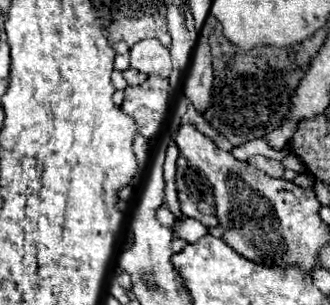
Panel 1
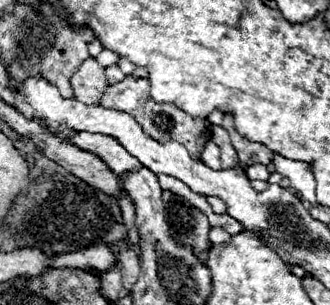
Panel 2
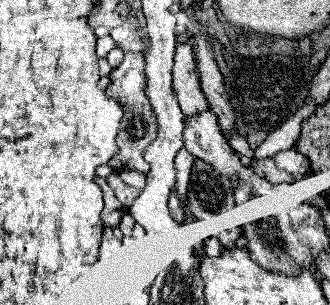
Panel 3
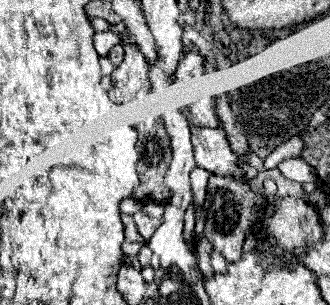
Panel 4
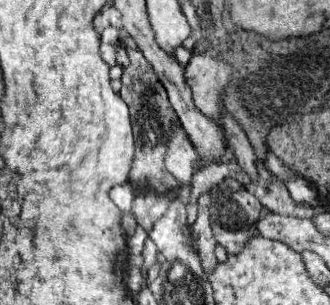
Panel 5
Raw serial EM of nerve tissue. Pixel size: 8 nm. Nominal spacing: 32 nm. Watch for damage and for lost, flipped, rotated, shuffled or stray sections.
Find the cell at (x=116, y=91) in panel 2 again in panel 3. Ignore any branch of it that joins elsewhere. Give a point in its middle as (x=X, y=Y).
(x=127, y=83)

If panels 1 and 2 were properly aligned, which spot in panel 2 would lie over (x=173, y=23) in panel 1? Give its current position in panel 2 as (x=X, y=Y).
(x=46, y=96)

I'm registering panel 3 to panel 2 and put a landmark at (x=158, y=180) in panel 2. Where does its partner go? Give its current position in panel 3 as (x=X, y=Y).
(x=188, y=148)

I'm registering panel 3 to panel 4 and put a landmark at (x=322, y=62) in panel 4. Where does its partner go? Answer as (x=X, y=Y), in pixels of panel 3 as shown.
(x=311, y=43)

